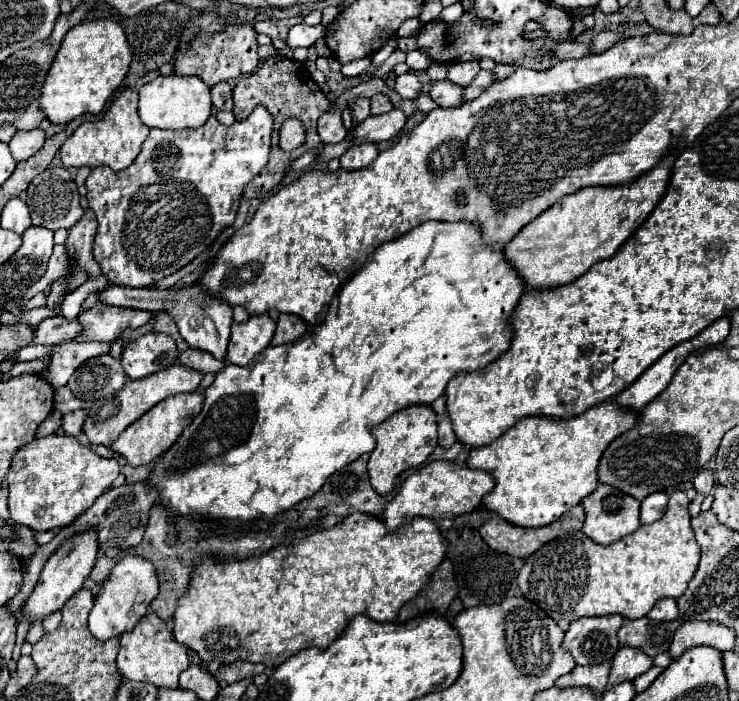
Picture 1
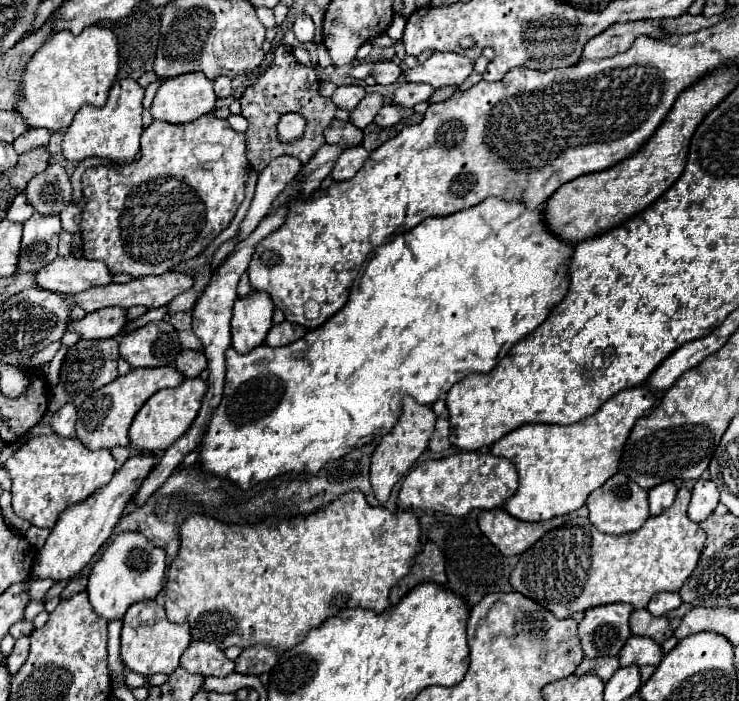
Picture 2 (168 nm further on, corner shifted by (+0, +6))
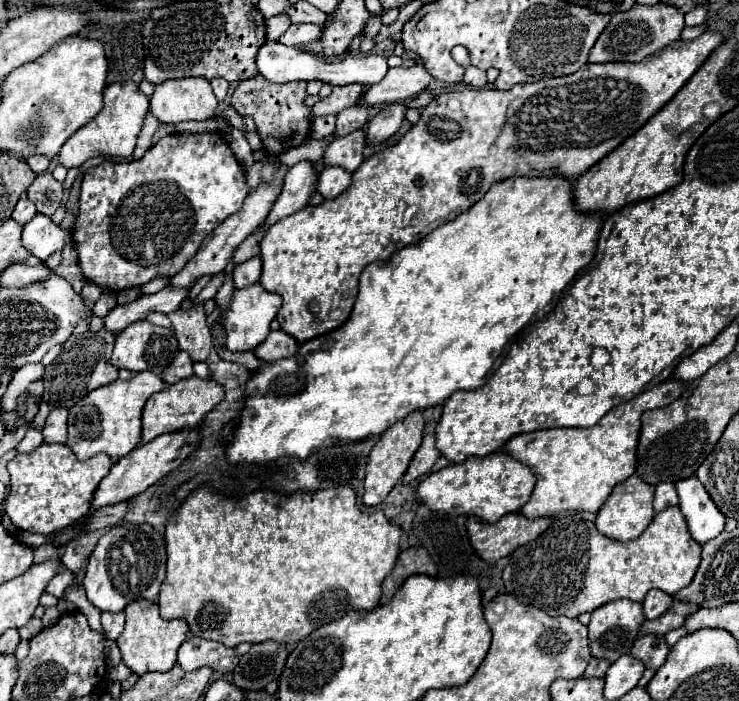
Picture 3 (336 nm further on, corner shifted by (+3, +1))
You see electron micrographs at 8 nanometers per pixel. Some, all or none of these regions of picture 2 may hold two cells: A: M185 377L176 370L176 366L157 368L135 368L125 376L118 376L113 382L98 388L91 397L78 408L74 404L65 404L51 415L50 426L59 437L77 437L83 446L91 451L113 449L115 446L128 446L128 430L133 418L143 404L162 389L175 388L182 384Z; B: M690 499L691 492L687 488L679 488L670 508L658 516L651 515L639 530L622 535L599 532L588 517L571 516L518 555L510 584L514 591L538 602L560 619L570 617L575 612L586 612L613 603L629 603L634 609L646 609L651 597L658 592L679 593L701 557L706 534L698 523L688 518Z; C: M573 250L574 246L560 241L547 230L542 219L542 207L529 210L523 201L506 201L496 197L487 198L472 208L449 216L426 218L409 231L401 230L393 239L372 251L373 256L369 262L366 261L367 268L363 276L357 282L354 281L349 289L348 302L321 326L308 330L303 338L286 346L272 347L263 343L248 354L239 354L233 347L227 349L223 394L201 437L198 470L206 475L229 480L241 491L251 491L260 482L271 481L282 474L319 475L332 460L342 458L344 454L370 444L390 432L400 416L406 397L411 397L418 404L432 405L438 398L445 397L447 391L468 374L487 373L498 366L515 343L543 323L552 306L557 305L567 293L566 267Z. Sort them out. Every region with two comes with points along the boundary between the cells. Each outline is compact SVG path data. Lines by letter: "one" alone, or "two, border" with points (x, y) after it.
A: two, border (77, 408), (75, 421), (76, 436)
B: one
C: one

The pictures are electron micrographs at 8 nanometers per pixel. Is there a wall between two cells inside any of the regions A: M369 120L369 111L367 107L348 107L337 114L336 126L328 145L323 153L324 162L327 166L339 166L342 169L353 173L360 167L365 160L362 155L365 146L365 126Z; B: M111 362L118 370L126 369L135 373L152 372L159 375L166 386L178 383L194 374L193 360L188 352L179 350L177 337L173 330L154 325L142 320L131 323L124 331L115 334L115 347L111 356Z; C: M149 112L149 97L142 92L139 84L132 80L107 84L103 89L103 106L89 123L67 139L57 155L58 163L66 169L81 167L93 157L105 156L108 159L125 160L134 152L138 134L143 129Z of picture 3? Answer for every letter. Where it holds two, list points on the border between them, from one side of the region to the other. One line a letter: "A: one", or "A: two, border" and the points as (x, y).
A: two, border (363, 129), (353, 130), (345, 135), (332, 135)
B: two, border (179, 350), (161, 373), (161, 376)
C: one

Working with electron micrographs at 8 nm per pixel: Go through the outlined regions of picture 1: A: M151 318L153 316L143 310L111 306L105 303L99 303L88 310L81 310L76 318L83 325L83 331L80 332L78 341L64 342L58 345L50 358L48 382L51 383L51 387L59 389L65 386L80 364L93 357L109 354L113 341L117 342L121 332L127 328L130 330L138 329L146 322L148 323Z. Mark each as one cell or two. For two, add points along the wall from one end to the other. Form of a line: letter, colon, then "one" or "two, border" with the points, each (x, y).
A: two, border (77, 341), (95, 340), (112, 341)

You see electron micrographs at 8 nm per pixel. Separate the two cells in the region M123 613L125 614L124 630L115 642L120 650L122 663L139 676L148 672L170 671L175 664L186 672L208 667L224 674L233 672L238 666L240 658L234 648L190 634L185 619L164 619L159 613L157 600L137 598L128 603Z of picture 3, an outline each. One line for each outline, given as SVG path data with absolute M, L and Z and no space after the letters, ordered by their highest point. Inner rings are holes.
M137 598L123 610L125 614L124 630L115 640L120 650L122 663L139 676L148 672L170 671L177 664L177 652L184 640L190 635L185 619L164 619L159 613L157 600Z
M194 634L187 636L177 652L177 664L186 672L208 667L227 674L234 671L239 661L234 648Z

